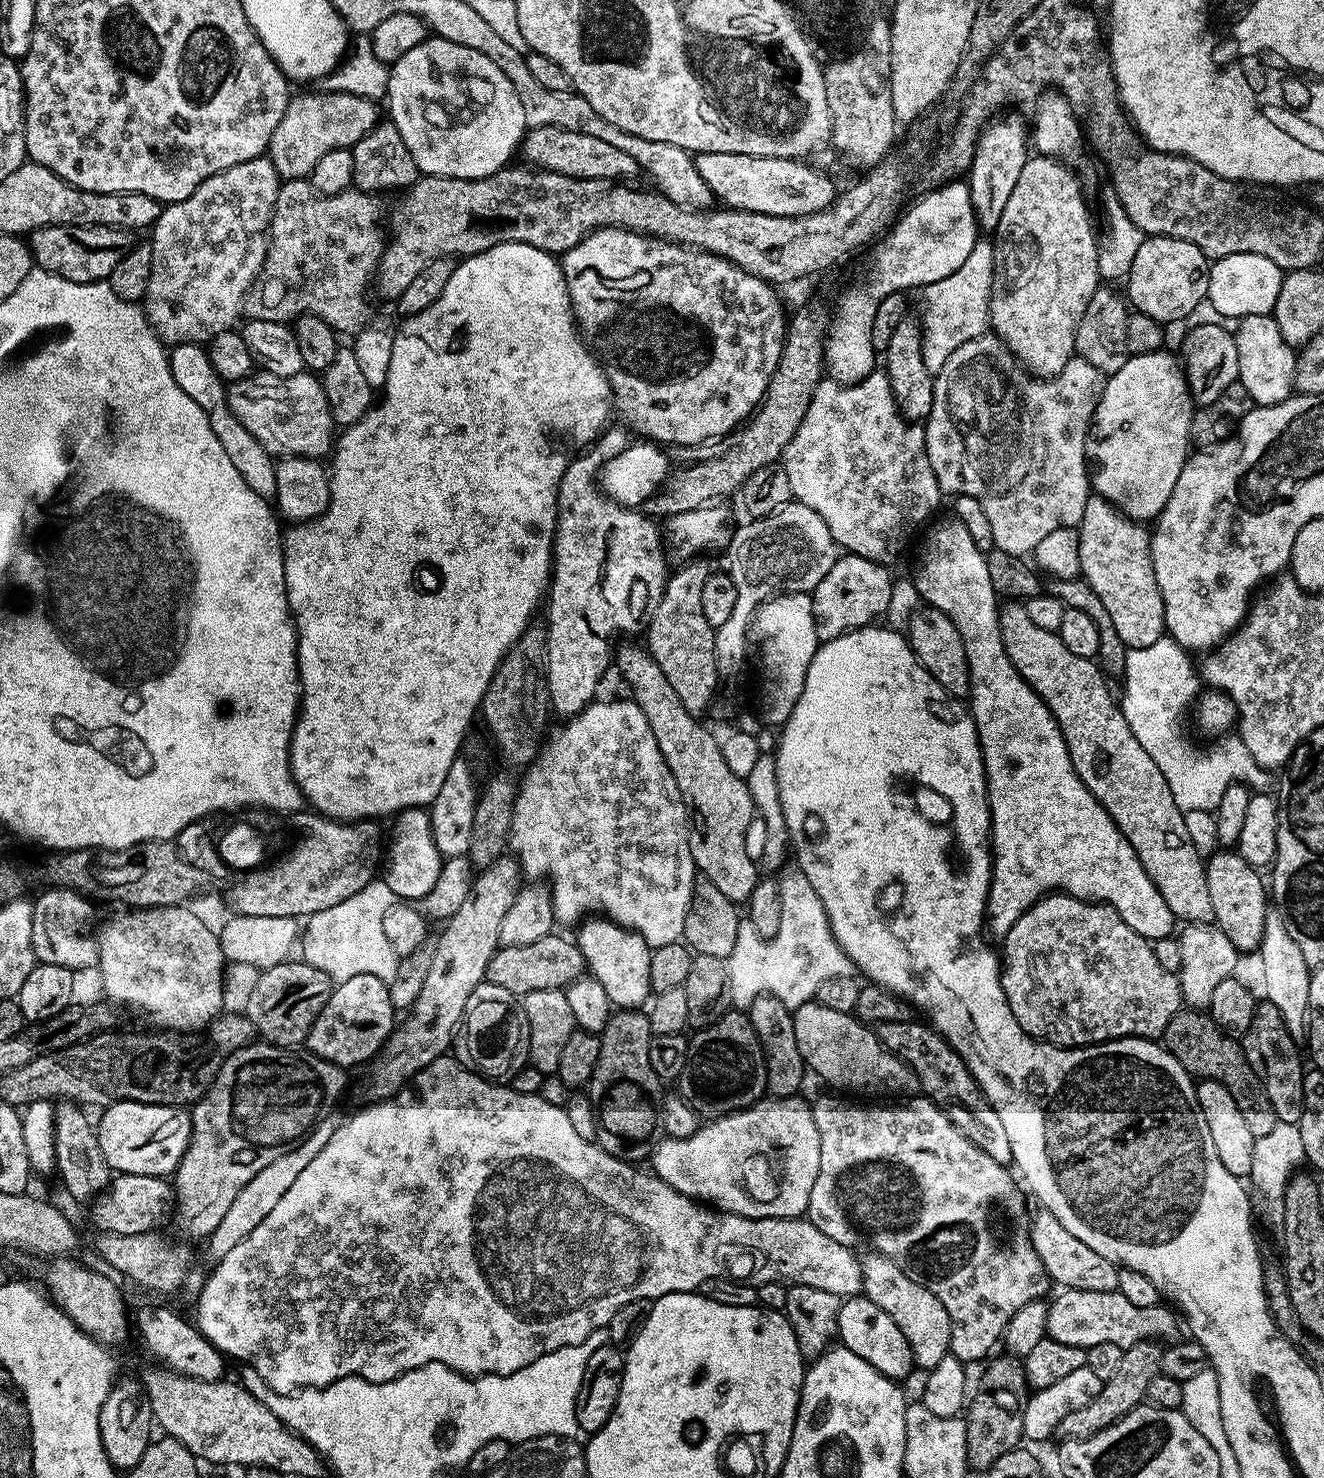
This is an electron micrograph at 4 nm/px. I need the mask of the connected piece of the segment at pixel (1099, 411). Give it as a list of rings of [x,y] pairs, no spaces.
[[[1168,350],[1151,352],[1150,354],[1129,355],[1126,366],[1107,377],[1102,390],[1102,398],[1098,402],[1096,412],[1092,416],[1092,430],[1088,434],[1088,462],[1090,465],[1090,484],[1095,495],[1103,497],[1119,508],[1125,516],[1141,522],[1155,521],[1160,511],[1170,502],[1170,494],[1174,494],[1174,486],[1178,482],[1178,474],[1182,474],[1182,466],[1187,462],[1190,455],[1190,441],[1192,439],[1192,413],[1194,401],[1188,390],[1188,380],[1184,377],[1184,366],[1179,359],[1176,360],[1168,353]]]

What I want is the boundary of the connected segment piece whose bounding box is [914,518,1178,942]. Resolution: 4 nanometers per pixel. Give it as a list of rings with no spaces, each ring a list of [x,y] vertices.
[[[939,520],[924,536],[920,557],[916,560],[914,583],[921,601],[927,607],[942,610],[942,614],[954,622],[958,634],[962,634],[962,646],[966,646],[970,674],[968,691],[972,700],[970,715],[976,724],[980,755],[984,758],[988,805],[992,815],[992,881],[988,891],[987,931],[992,931],[996,938],[1003,938],[1010,926],[1014,926],[1014,922],[1018,922],[1018,918],[1022,918],[1022,914],[1026,914],[1026,910],[1030,910],[1040,897],[1059,890],[1080,900],[1110,905],[1130,930],[1150,942],[1173,935],[1178,921],[1170,906],[1166,906],[1162,894],[1158,894],[1154,882],[1150,882],[1142,862],[1138,862],[1134,854],[1134,846],[1126,842],[1122,830],[1118,830],[1098,798],[1086,790],[1082,778],[1078,778],[1071,767],[1070,754],[1054,714],[1050,714],[1046,702],[1038,698],[1022,674],[1014,670],[1014,664],[1002,646],[1000,608],[994,582],[990,582],[987,555],[974,546],[974,538],[970,538],[960,520]]]

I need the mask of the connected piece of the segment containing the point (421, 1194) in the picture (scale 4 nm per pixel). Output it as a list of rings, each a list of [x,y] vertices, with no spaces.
[[[445,1054],[445,1055],[443,1055],[443,1056],[441,1056],[441,1057],[440,1057],[440,1059],[439,1059],[439,1060],[436,1060],[436,1061],[434,1061],[434,1062],[433,1062],[433,1063],[432,1063],[432,1065],[431,1065],[431,1066],[429,1066],[429,1068],[424,1068],[424,1069],[423,1069],[423,1070],[422,1070],[422,1071],[421,1071],[421,1072],[419,1072],[419,1074],[418,1074],[418,1075],[416,1075],[416,1078],[415,1078],[415,1081],[414,1081],[414,1087],[416,1087],[416,1089],[414,1089],[414,1090],[413,1090],[413,1092],[408,1092],[408,1091],[409,1091],[409,1090],[404,1090],[404,1091],[401,1091],[401,1092],[400,1092],[400,1093],[399,1093],[399,1094],[397,1094],[397,1095],[395,1095],[395,1096],[393,1096],[393,1097],[391,1097],[391,1098],[389,1098],[389,1099],[387,1099],[387,1100],[382,1100],[382,1101],[379,1101],[379,1102],[372,1102],[372,1103],[369,1103],[369,1104],[368,1104],[368,1105],[367,1105],[367,1106],[368,1106],[368,1107],[369,1107],[369,1108],[364,1108],[364,1109],[362,1109],[362,1110],[361,1110],[361,1112],[360,1112],[360,1113],[358,1113],[358,1114],[357,1114],[357,1116],[352,1116],[352,1117],[350,1117],[350,1118],[349,1118],[349,1120],[348,1120],[348,1121],[346,1121],[346,1122],[345,1122],[345,1124],[343,1124],[343,1122],[340,1122],[340,1123],[337,1123],[337,1126],[336,1126],[336,1129],[335,1129],[335,1130],[334,1130],[334,1134],[333,1134],[333,1135],[332,1135],[332,1137],[331,1137],[331,1138],[330,1138],[330,1142],[326,1142],[326,1146],[322,1146],[322,1150],[321,1150],[321,1151],[320,1151],[320,1152],[319,1152],[319,1153],[318,1153],[318,1155],[317,1155],[317,1156],[315,1156],[315,1158],[314,1158],[314,1159],[312,1159],[312,1161],[311,1161],[311,1162],[310,1162],[310,1163],[309,1163],[309,1164],[308,1164],[308,1165],[307,1165],[307,1166],[306,1166],[306,1170],[302,1170],[302,1174],[298,1174],[298,1178],[297,1178],[297,1180],[295,1180],[295,1182],[294,1182],[294,1183],[293,1183],[293,1184],[292,1184],[292,1185],[291,1185],[291,1186],[290,1186],[290,1190],[286,1190],[286,1194],[282,1194],[282,1199],[281,1199],[281,1200],[279,1200],[279,1202],[278,1202],[278,1203],[276,1203],[276,1205],[275,1205],[275,1206],[274,1206],[274,1210],[270,1210],[270,1214],[266,1214],[266,1218],[262,1218],[262,1222],[258,1222],[258,1226],[254,1226],[254,1230],[250,1230],[250,1234],[249,1234],[249,1235],[248,1235],[248,1236],[247,1236],[247,1237],[246,1237],[246,1238],[242,1238],[242,1242],[238,1242],[238,1246],[234,1246],[234,1250],[230,1250],[230,1254],[226,1254],[226,1255],[225,1255],[225,1256],[224,1256],[224,1257],[223,1257],[223,1258],[221,1258],[221,1259],[220,1259],[220,1260],[219,1260],[219,1261],[218,1261],[218,1263],[217,1263],[217,1264],[216,1264],[216,1265],[215,1265],[215,1267],[213,1267],[213,1268],[216,1268],[216,1269],[214,1269],[214,1270],[213,1270],[213,1272],[212,1272],[212,1273],[210,1273],[210,1274],[209,1274],[209,1276],[208,1276],[208,1281],[206,1281],[206,1282],[205,1282],[205,1284],[204,1284],[204,1289],[202,1289],[202,1290],[201,1290],[201,1292],[200,1292],[200,1297],[198,1297],[198,1298],[197,1298],[197,1300],[196,1300],[196,1317],[194,1317],[194,1323],[195,1323],[195,1325],[196,1325],[196,1327],[197,1327],[197,1328],[199,1328],[199,1329],[200,1329],[200,1333],[201,1333],[201,1334],[203,1334],[203,1336],[205,1336],[205,1337],[206,1337],[206,1338],[207,1338],[207,1339],[208,1339],[208,1340],[209,1340],[209,1341],[210,1341],[210,1342],[211,1342],[211,1344],[213,1344],[213,1346],[214,1346],[214,1347],[216,1347],[216,1348],[217,1348],[217,1350],[218,1350],[218,1351],[219,1351],[219,1352],[223,1352],[223,1353],[224,1353],[224,1355],[225,1355],[225,1357],[228,1357],[228,1358],[231,1358],[231,1359],[232,1359],[232,1356],[233,1356],[233,1358],[234,1358],[234,1359],[236,1359],[236,1360],[241,1360],[241,1361],[240,1361],[240,1362],[239,1362],[239,1363],[240,1363],[240,1364],[241,1364],[241,1365],[244,1365],[244,1366],[247,1366],[247,1367],[250,1367],[250,1368],[252,1368],[252,1369],[254,1369],[254,1371],[256,1371],[256,1373],[257,1373],[257,1374],[259,1374],[259,1375],[260,1375],[260,1378],[261,1378],[261,1379],[262,1379],[262,1380],[264,1380],[264,1381],[265,1381],[265,1382],[266,1382],[266,1386],[270,1386],[270,1387],[271,1387],[271,1388],[273,1388],[273,1389],[274,1389],[274,1391],[275,1391],[275,1392],[277,1392],[277,1393],[278,1393],[278,1394],[291,1394],[291,1393],[292,1393],[292,1392],[299,1392],[299,1391],[300,1391],[300,1389],[302,1389],[302,1388],[325,1388],[325,1386],[327,1386],[327,1384],[333,1384],[333,1383],[334,1383],[334,1381],[336,1381],[336,1380],[341,1380],[341,1379],[342,1379],[342,1378],[346,1378],[346,1377],[347,1377],[347,1376],[360,1376],[360,1377],[361,1377],[361,1378],[363,1378],[363,1380],[369,1380],[369,1382],[370,1382],[370,1383],[372,1383],[372,1384],[381,1384],[381,1383],[382,1383],[382,1382],[386,1382],[386,1381],[387,1381],[387,1380],[393,1380],[393,1379],[394,1379],[394,1378],[398,1378],[398,1377],[399,1377],[399,1376],[400,1376],[400,1375],[402,1375],[402,1373],[403,1373],[403,1372],[413,1372],[413,1370],[414,1370],[414,1369],[416,1369],[416,1368],[421,1368],[421,1367],[422,1367],[422,1366],[426,1366],[426,1365],[427,1365],[427,1364],[444,1364],[444,1365],[445,1365],[445,1366],[446,1366],[446,1367],[447,1367],[447,1368],[452,1368],[452,1369],[454,1369],[454,1371],[456,1371],[456,1372],[461,1372],[461,1374],[463,1374],[463,1375],[464,1375],[464,1376],[470,1376],[470,1377],[473,1377],[473,1378],[475,1378],[475,1377],[478,1377],[478,1376],[509,1376],[509,1374],[511,1374],[511,1373],[512,1373],[512,1372],[517,1372],[517,1371],[518,1371],[518,1370],[522,1370],[522,1369],[523,1369],[523,1368],[525,1368],[525,1367],[526,1367],[526,1366],[530,1366],[530,1365],[531,1365],[531,1364],[533,1364],[533,1362],[535,1362],[535,1360],[537,1360],[537,1359],[538,1359],[538,1358],[542,1358],[542,1354],[546,1354],[546,1353],[547,1353],[547,1352],[553,1352],[553,1351],[554,1351],[554,1350],[562,1350],[562,1346],[578,1346],[578,1345],[579,1345],[579,1344],[581,1344],[581,1343],[582,1343],[582,1342],[586,1342],[586,1338],[590,1338],[590,1334],[593,1334],[593,1333],[594,1333],[594,1330],[598,1330],[598,1329],[599,1329],[599,1328],[607,1328],[607,1326],[608,1326],[608,1323],[609,1323],[609,1322],[610,1322],[610,1318],[614,1318],[614,1314],[615,1314],[615,1313],[616,1313],[616,1312],[617,1312],[617,1311],[618,1311],[618,1309],[619,1309],[619,1308],[621,1308],[621,1307],[622,1307],[622,1306],[626,1306],[626,1302],[634,1302],[634,1301],[635,1301],[635,1300],[646,1300],[646,1301],[648,1301],[648,1228],[652,1228],[652,1230],[656,1230],[656,1228],[658,1228],[658,1230],[668,1230],[668,1228],[672,1228],[672,1230],[686,1230],[686,1232],[696,1232],[696,1234],[702,1234],[702,1232],[706,1232],[706,1230],[708,1230],[708,1232],[710,1232],[710,1234],[718,1234],[718,1226],[720,1226],[720,1234],[724,1234],[724,1228],[726,1228],[726,1226],[728,1226],[728,1228],[730,1228],[730,1230],[728,1230],[728,1232],[730,1232],[730,1234],[734,1234],[734,1238],[736,1238],[736,1236],[738,1236],[738,1234],[740,1234],[740,1226],[742,1226],[742,1238],[744,1238],[744,1234],[746,1234],[746,1238],[754,1238],[754,1242],[756,1242],[756,1244],[750,1244],[750,1248],[752,1248],[752,1246],[756,1246],[756,1250],[758,1250],[758,1252],[760,1252],[760,1257],[759,1257],[759,1258],[758,1258],[758,1259],[757,1259],[757,1260],[756,1260],[756,1261],[755,1261],[755,1263],[756,1263],[756,1264],[757,1264],[757,1265],[760,1265],[760,1266],[763,1266],[763,1267],[764,1267],[764,1266],[765,1266],[765,1268],[766,1268],[766,1269],[767,1269],[767,1270],[768,1270],[768,1273],[767,1273],[767,1275],[768,1275],[768,1276],[769,1276],[769,1277],[772,1277],[772,1278],[775,1278],[775,1279],[777,1279],[777,1280],[779,1280],[779,1281],[781,1281],[781,1282],[787,1282],[787,1283],[788,1283],[788,1284],[789,1284],[789,1285],[794,1285],[794,1284],[801,1284],[801,1285],[802,1285],[802,1286],[814,1286],[814,1290],[826,1290],[826,1291],[828,1291],[828,1292],[829,1292],[829,1294],[834,1294],[834,1295],[835,1295],[835,1296],[839,1296],[839,1297],[841,1297],[841,1298],[847,1298],[847,1297],[849,1297],[849,1296],[858,1296],[858,1295],[861,1295],[861,1293],[863,1293],[863,1291],[864,1291],[864,1283],[863,1283],[863,1282],[862,1282],[862,1260],[859,1260],[859,1258],[858,1258],[858,1257],[856,1257],[856,1256],[855,1256],[855,1255],[856,1255],[856,1254],[857,1254],[857,1253],[856,1253],[856,1252],[855,1252],[855,1251],[853,1251],[853,1249],[850,1249],[850,1248],[847,1248],[847,1247],[846,1247],[846,1246],[842,1246],[842,1242],[834,1242],[834,1238],[829,1238],[829,1236],[827,1236],[827,1235],[826,1235],[826,1234],[822,1234],[822,1230],[818,1230],[818,1226],[814,1226],[814,1225],[813,1225],[813,1224],[811,1224],[811,1223],[810,1223],[810,1221],[809,1221],[809,1220],[808,1220],[808,1219],[806,1219],[806,1218],[789,1218],[789,1219],[787,1219],[787,1220],[783,1220],[783,1219],[782,1219],[782,1218],[746,1218],[746,1217],[745,1217],[745,1216],[739,1216],[739,1215],[738,1215],[738,1214],[734,1214],[734,1213],[733,1213],[733,1212],[722,1212],[722,1211],[719,1211],[719,1210],[717,1210],[717,1209],[715,1209],[715,1208],[713,1208],[713,1207],[711,1207],[711,1206],[709,1206],[709,1205],[707,1205],[707,1204],[705,1204],[705,1203],[703,1203],[703,1202],[697,1202],[697,1201],[694,1201],[694,1200],[691,1200],[691,1199],[690,1199],[690,1198],[689,1198],[689,1197],[688,1197],[688,1196],[687,1196],[687,1195],[686,1195],[686,1194],[682,1194],[682,1193],[681,1193],[681,1192],[676,1192],[676,1191],[675,1191],[675,1190],[673,1190],[673,1188],[671,1188],[671,1187],[670,1187],[670,1186],[669,1186],[669,1185],[668,1185],[668,1184],[667,1184],[667,1183],[666,1183],[666,1182],[662,1182],[662,1181],[661,1181],[661,1180],[659,1180],[659,1178],[657,1178],[657,1176],[656,1176],[656,1175],[654,1175],[654,1174],[653,1174],[653,1173],[652,1173],[652,1172],[651,1172],[651,1171],[648,1171],[648,1170],[645,1170],[645,1172],[639,1172],[639,1170],[638,1170],[638,1169],[636,1169],[636,1168],[639,1168],[639,1167],[636,1167],[636,1166],[633,1166],[633,1165],[632,1165],[632,1164],[631,1164],[631,1163],[629,1163],[629,1161],[627,1161],[627,1160],[620,1160],[620,1159],[618,1159],[618,1158],[617,1158],[617,1157],[616,1157],[616,1156],[612,1156],[612,1155],[610,1155],[610,1154],[609,1154],[609,1152],[608,1152],[608,1151],[607,1151],[607,1150],[605,1150],[605,1149],[604,1149],[604,1148],[601,1148],[601,1147],[600,1147],[600,1145],[599,1145],[599,1144],[597,1144],[597,1143],[595,1143],[595,1142],[593,1142],[593,1141],[590,1141],[590,1140],[587,1140],[587,1139],[586,1139],[586,1138],[582,1138],[582,1137],[581,1137],[581,1136],[580,1136],[580,1135],[578,1135],[578,1133],[576,1133],[576,1132],[575,1132],[575,1130],[574,1130],[574,1125],[573,1125],[573,1124],[572,1124],[572,1123],[570,1123],[570,1118],[569,1118],[569,1117],[568,1117],[568,1113],[567,1113],[567,1111],[565,1111],[565,1109],[564,1109],[564,1108],[563,1108],[563,1107],[561,1107],[561,1105],[558,1105],[558,1104],[551,1104],[551,1103],[550,1103],[550,1102],[546,1102],[546,1101],[545,1101],[545,1100],[544,1100],[544,1099],[542,1099],[542,1098],[541,1098],[541,1096],[539,1096],[539,1095],[538,1095],[538,1094],[537,1094],[537,1095],[532,1095],[532,1096],[523,1096],[523,1095],[522,1095],[522,1094],[521,1094],[521,1093],[516,1093],[516,1092],[515,1092],[515,1090],[513,1090],[513,1089],[512,1089],[512,1087],[510,1087],[510,1086],[501,1086],[501,1085],[500,1085],[500,1084],[499,1084],[499,1083],[496,1083],[496,1082],[493,1082],[493,1081],[491,1081],[491,1080],[486,1080],[486,1079],[484,1079],[484,1077],[483,1077],[483,1076],[478,1076],[478,1075],[476,1075],[476,1073],[475,1073],[475,1072],[471,1072],[471,1070],[469,1070],[469,1068],[466,1068],[466,1067],[464,1067],[464,1065],[463,1065],[463,1064],[461,1064],[461,1063],[460,1063],[460,1061],[459,1061],[459,1059],[456,1059],[456,1058],[453,1058],[453,1057],[452,1057],[452,1060],[451,1060],[451,1058],[450,1058],[450,1057],[451,1057],[451,1055],[448,1055],[448,1054]]]

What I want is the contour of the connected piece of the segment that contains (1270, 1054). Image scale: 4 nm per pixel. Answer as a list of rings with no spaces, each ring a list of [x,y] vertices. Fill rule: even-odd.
[[[1261,999],[1254,1010],[1254,1022],[1250,1022],[1250,1030],[1242,1037],[1242,1047],[1250,1066],[1256,1071],[1262,1081],[1262,1091],[1266,1097],[1267,1107],[1272,1107],[1272,1112],[1277,1121],[1299,1125],[1304,1109],[1304,1074],[1305,1065],[1300,1065],[1300,1052],[1296,1049],[1297,1037],[1286,1030],[1286,1022],[1282,1022],[1282,1014],[1268,1000]]]

